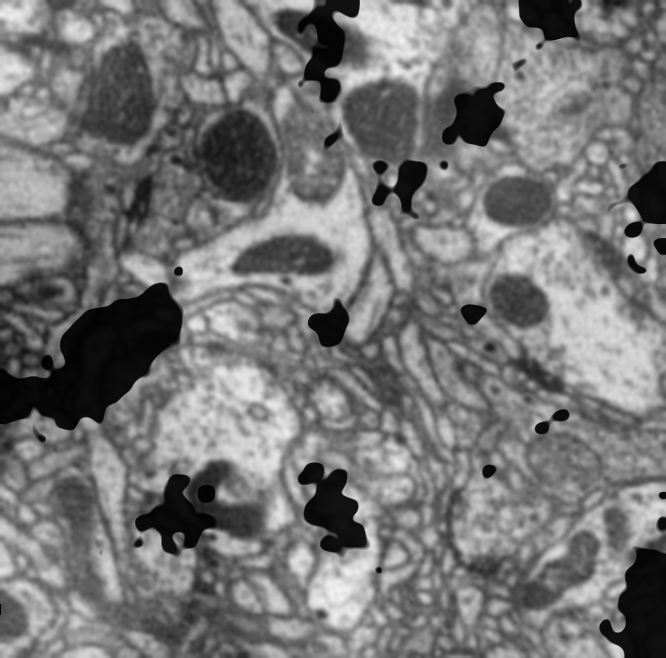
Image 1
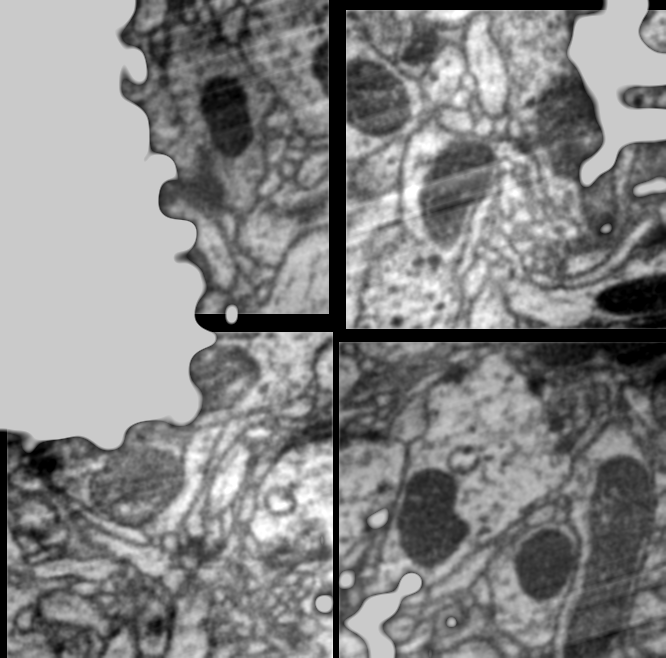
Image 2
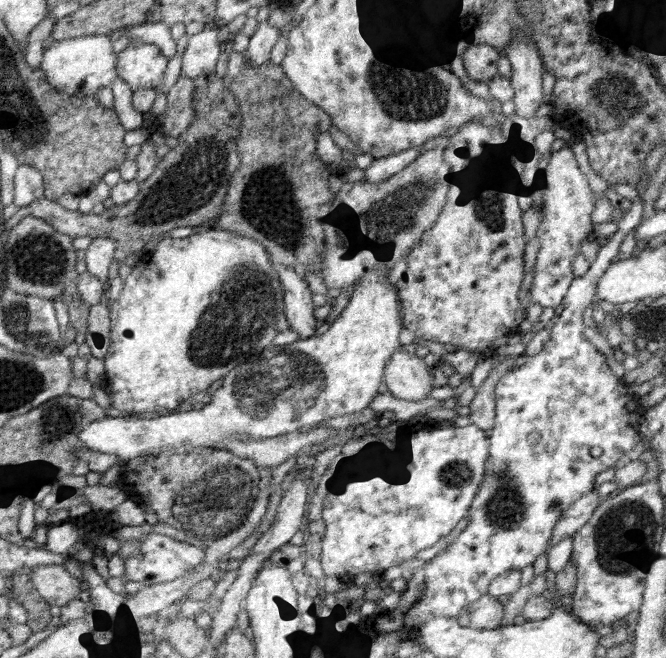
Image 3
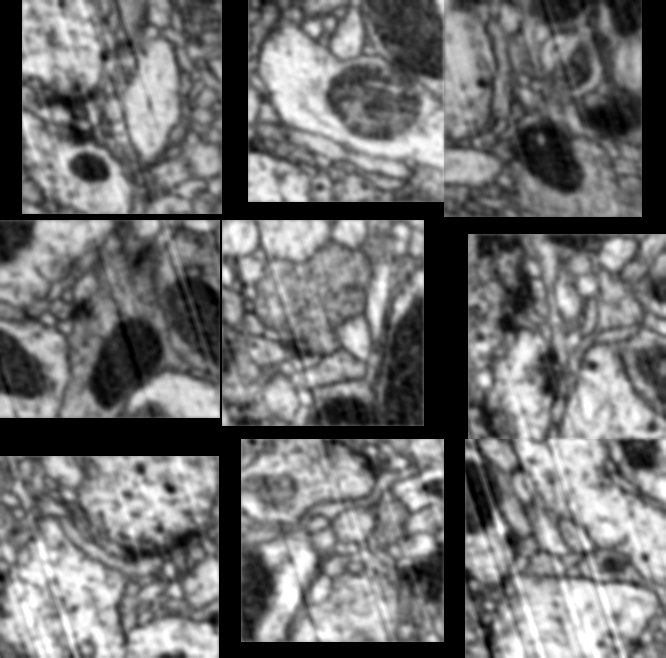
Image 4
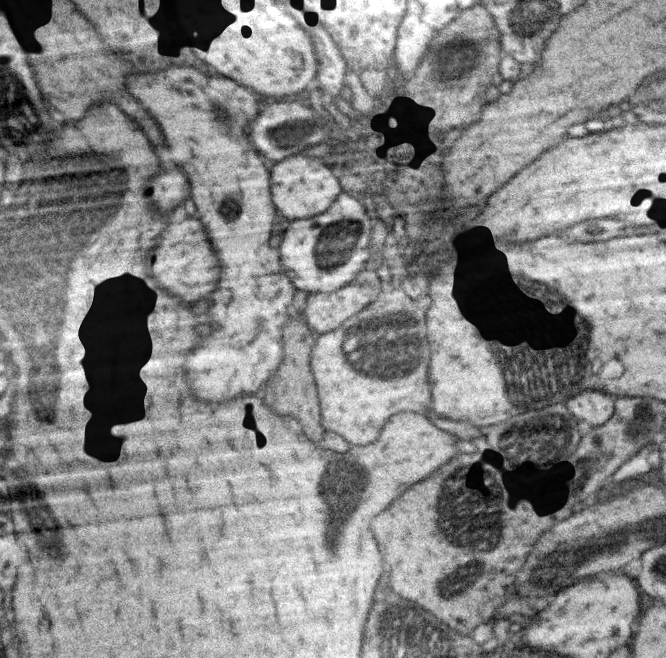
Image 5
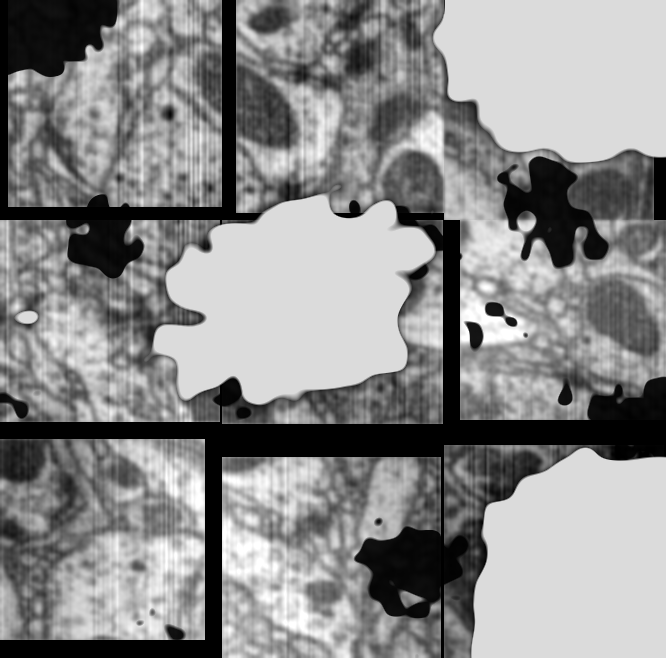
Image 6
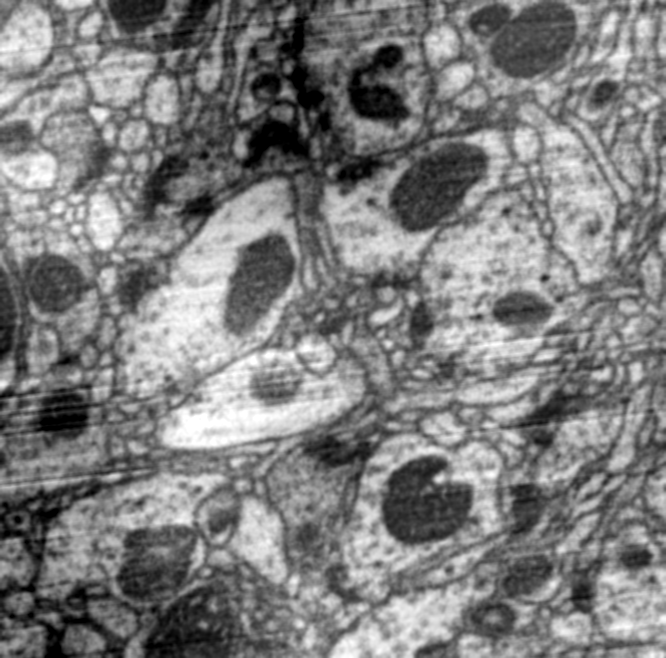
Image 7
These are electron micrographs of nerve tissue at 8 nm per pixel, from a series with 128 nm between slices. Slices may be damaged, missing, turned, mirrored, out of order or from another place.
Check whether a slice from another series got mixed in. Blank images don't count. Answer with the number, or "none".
5

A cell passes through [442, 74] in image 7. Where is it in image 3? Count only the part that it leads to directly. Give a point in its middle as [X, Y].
[481, 63]

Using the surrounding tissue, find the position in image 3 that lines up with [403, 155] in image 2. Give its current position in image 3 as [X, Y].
[443, 142]

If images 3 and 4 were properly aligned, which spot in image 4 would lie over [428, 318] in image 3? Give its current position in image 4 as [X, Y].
[195, 507]

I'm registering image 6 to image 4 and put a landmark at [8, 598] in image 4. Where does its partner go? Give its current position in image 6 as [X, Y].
[44, 311]

